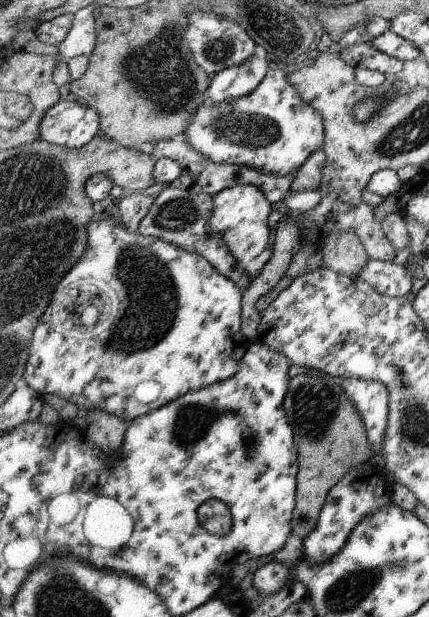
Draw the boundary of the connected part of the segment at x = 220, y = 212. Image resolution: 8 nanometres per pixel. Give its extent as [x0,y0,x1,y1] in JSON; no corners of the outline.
[210,184,273,281]

